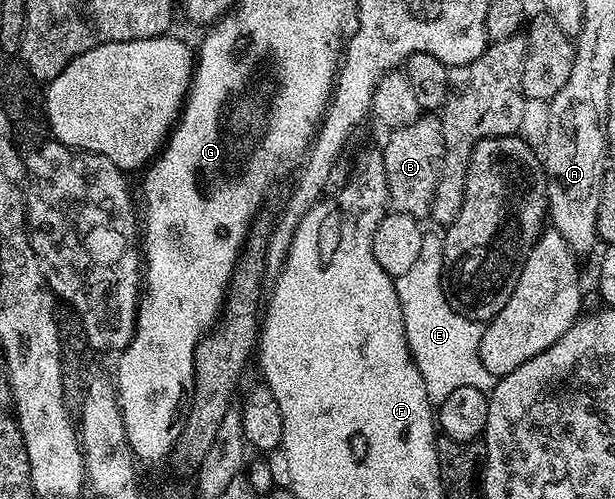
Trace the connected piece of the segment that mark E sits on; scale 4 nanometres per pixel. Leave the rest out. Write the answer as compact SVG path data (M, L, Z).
M424 233L417 261L406 270L405 276L395 279L395 287L401 300L401 316L405 320L405 336L409 352L417 364L417 372L421 372L421 380L425 380L425 396L429 396L431 403L438 404L445 400L445 396L450 396L456 388L481 388L489 392L494 388L497 379L489 372L489 368L485 368L485 364L481 364L479 349L483 326L461 316L449 304L443 273L443 234L435 233L437 234Z

